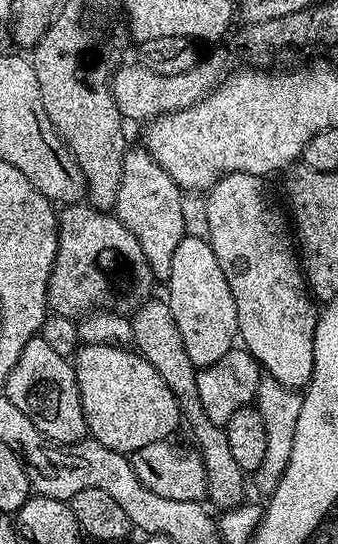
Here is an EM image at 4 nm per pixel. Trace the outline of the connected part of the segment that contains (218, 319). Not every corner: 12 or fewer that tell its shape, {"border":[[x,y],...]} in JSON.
{"border":[[182,238],[168,304],[188,355],[228,355],[236,299],[207,238]]}

